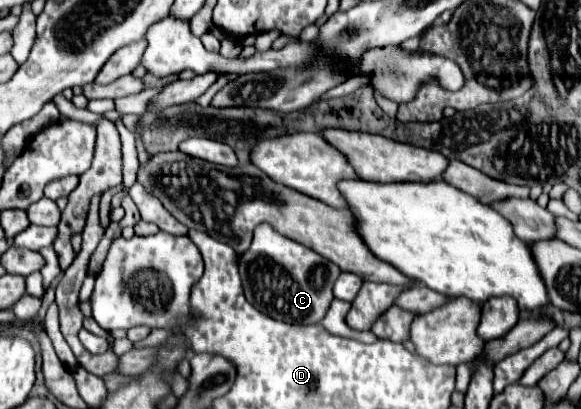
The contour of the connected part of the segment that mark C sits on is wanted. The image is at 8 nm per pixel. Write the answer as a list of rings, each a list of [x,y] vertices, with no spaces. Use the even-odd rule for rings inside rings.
[[[268,224],[254,230],[252,246],[240,256],[240,276],[246,300],[274,320],[288,324],[320,324],[334,300],[332,286],[340,268],[314,250],[278,234]]]

